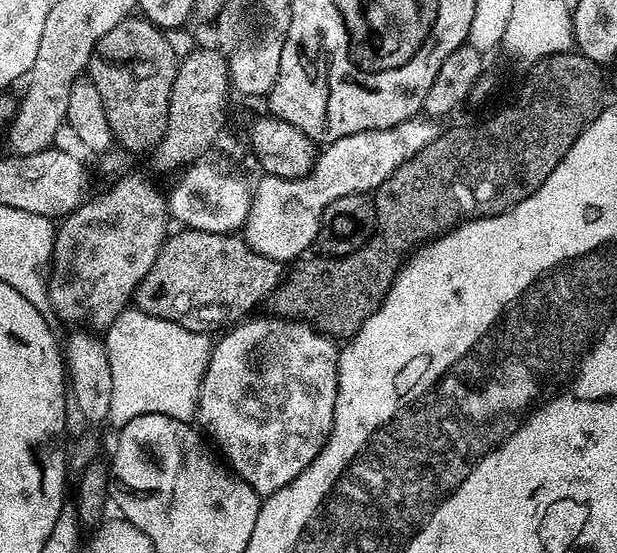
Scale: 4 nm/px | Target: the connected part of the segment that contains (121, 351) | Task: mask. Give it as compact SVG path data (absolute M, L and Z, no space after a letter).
M125 308L107 327L106 334L108 362L113 376L110 404L114 412L120 413L121 421L148 414L168 414L171 418L185 420L197 417L204 374L214 345L207 333L187 330L177 322Z

